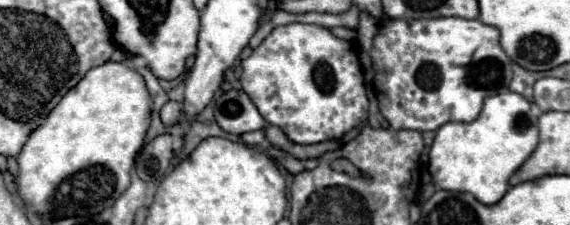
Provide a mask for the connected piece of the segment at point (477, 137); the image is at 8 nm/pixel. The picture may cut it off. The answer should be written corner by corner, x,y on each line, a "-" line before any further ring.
514,91
492,95
484,101
480,117
472,123
446,123
436,131
430,147
428,171
432,183
444,191
472,193
480,203
494,205
508,191
510,175
538,145
538,117
532,105

